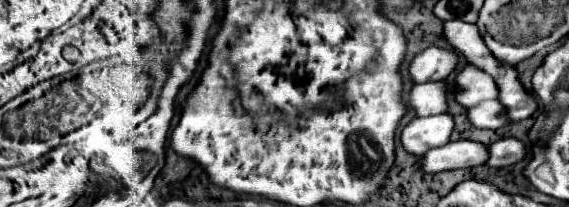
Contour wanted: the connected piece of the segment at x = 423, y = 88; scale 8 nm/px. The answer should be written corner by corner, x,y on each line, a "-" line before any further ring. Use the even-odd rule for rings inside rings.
443,81
413,85
409,107
417,113
417,117
443,113
439,109
445,109
447,113
447,97
449,97
449,85

